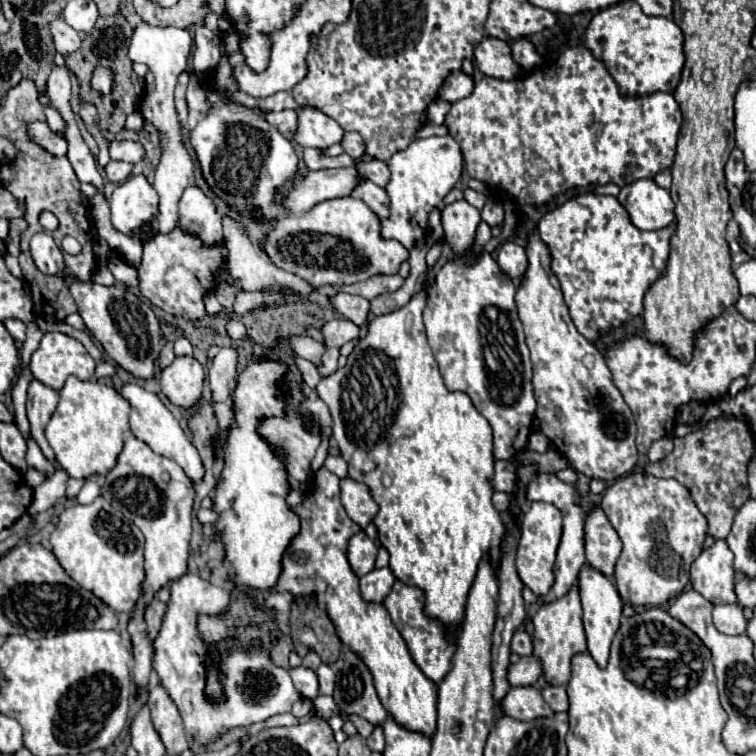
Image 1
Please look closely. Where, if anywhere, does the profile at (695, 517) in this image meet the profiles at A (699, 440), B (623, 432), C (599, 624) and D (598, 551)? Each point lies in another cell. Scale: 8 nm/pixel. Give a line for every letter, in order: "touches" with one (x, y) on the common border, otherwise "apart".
A: touches (688, 492)
B: touches (622, 476)
C: touches (617, 590)
D: touches (618, 536)

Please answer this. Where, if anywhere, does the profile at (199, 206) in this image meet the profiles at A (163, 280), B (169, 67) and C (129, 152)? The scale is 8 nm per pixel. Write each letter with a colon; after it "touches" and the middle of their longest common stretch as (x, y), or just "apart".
A: touches (198, 236)
B: touches (178, 203)
C: apart

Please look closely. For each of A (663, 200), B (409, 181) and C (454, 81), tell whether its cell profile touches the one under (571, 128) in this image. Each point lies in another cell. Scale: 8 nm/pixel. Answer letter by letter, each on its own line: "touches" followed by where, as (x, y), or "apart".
A: touches (636, 180)
B: touches (460, 150)
C: touches (468, 95)

